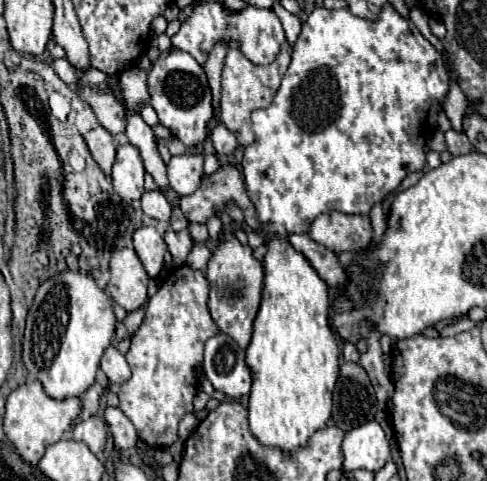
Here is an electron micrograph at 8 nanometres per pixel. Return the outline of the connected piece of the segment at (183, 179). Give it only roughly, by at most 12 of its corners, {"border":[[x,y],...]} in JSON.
{"border":[[172,156],[170,188],[192,194],[202,180],[204,156]]}

